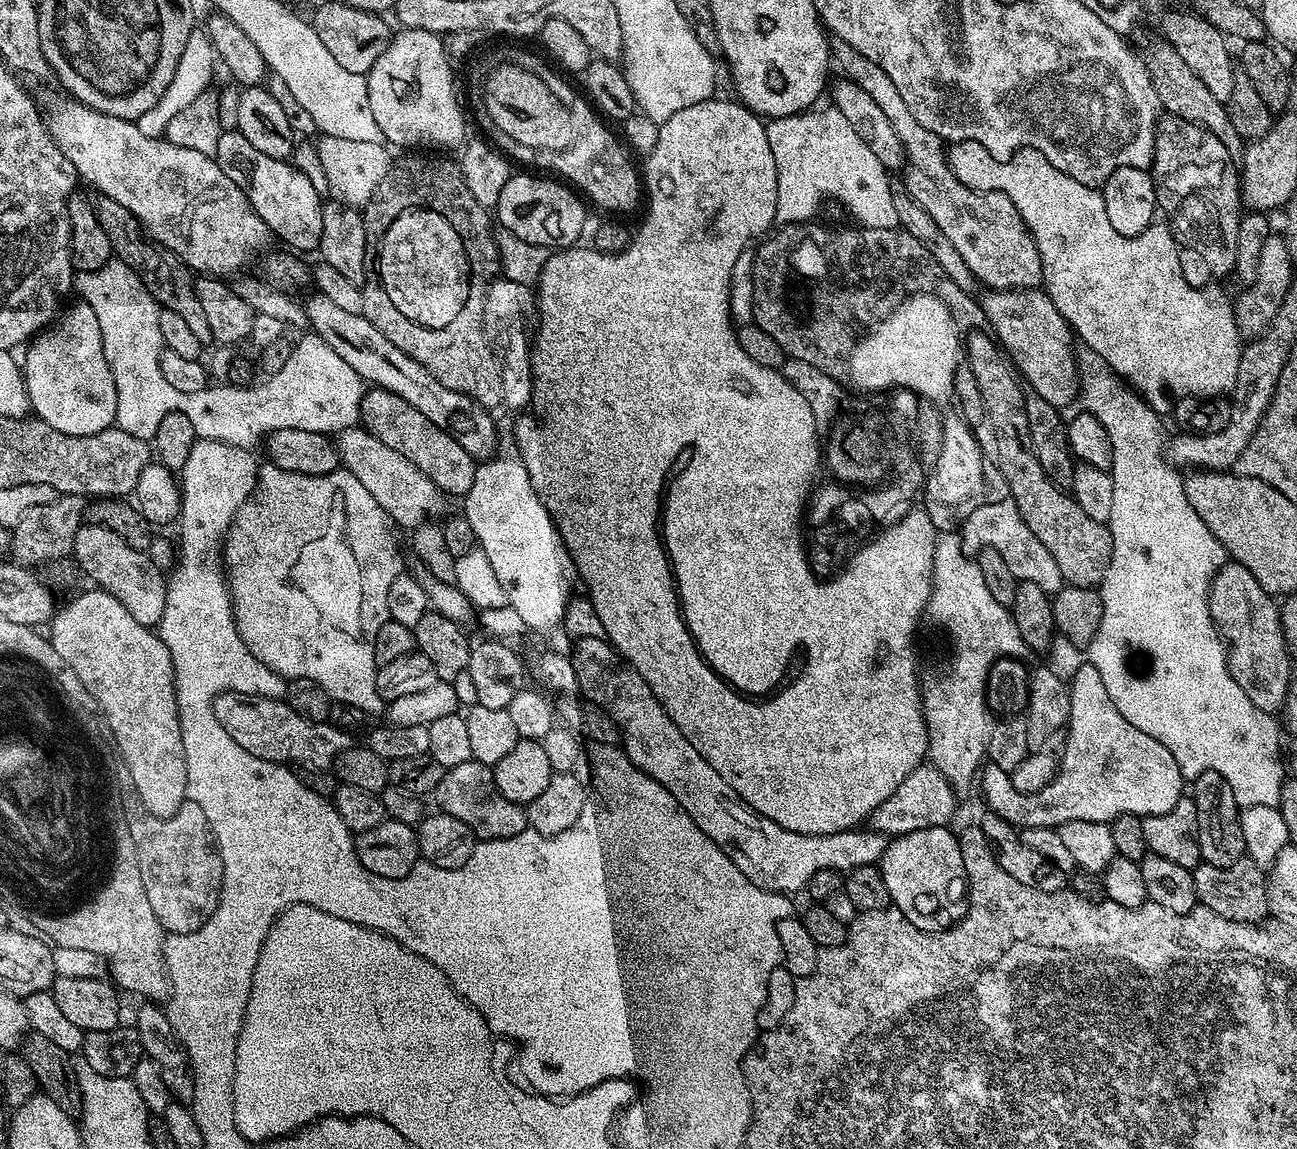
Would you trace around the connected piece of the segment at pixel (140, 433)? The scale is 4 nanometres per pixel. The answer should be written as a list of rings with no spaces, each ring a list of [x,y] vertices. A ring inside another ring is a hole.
[[[115,258],[108,261],[106,266],[102,266],[98,270],[90,270],[89,272],[81,272],[75,277],[74,288],[78,293],[79,299],[90,306],[90,310],[94,310],[95,316],[98,318],[98,326],[102,330],[102,346],[106,354],[106,362],[110,366],[110,370],[114,374],[114,386],[116,387],[116,419],[115,427],[126,430],[130,434],[134,434],[134,438],[142,438],[151,441],[153,434],[158,430],[158,422],[162,422],[162,418],[166,418],[166,414],[171,412],[181,412],[186,414],[186,418],[190,418],[190,426],[194,426],[197,437],[201,440],[217,440],[218,442],[226,442],[230,446],[238,446],[249,450],[255,449],[255,444],[265,439],[269,432],[277,432],[278,430],[310,430],[311,432],[323,432],[325,434],[336,434],[345,428],[351,428],[360,419],[360,403],[366,391],[365,381],[360,379],[360,375],[354,370],[350,370],[350,366],[346,366],[346,362],[342,362],[342,358],[338,358],[338,354],[334,354],[334,350],[330,350],[330,346],[326,346],[326,342],[322,342],[320,337],[315,334],[308,334],[305,340],[296,340],[292,345],[292,353],[290,359],[287,360],[286,366],[282,370],[278,370],[278,374],[267,377],[263,382],[257,383],[255,386],[247,388],[239,388],[227,382],[221,383],[221,388],[209,386],[198,390],[198,394],[182,394],[182,390],[174,390],[174,386],[170,386],[170,382],[166,382],[166,378],[162,375],[162,366],[160,365],[160,356],[164,353],[164,339],[162,338],[162,330],[158,330],[158,318],[160,317],[160,305],[156,299],[150,294],[150,290],[146,290],[146,286],[140,280],[140,276],[134,270],[130,270],[121,260]]]

